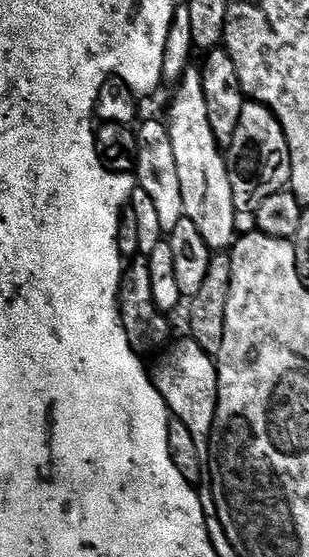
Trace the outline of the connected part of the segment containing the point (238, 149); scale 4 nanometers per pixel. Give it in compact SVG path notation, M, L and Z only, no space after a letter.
M246 100L239 115L239 127L235 127L235 135L231 135L224 155L238 214L252 214L267 195L278 193L289 184L291 151L287 147L287 135L283 135L279 119L258 101Z

